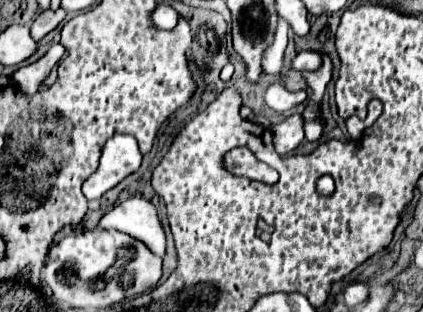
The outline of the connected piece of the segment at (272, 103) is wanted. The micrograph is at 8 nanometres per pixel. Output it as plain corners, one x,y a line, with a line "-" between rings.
273,83
267,93
265,93
265,101
269,107
273,107
275,111
283,113
283,111
289,111
291,107
303,103
307,99
307,91
297,91
297,93
291,93
287,91
283,85
279,83

